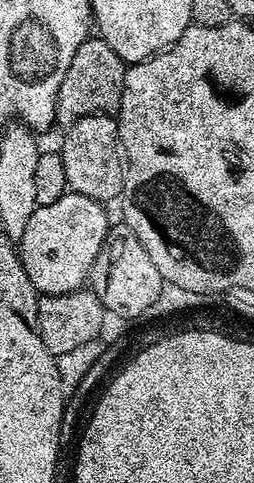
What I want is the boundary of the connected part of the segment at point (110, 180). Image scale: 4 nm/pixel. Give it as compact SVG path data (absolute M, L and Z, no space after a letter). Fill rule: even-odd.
M112 115L84 116L64 129L59 151L67 174L68 191L78 192L92 200L116 201L125 181L123 153L117 138L117 121Z

